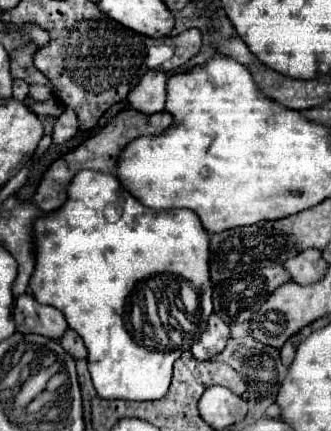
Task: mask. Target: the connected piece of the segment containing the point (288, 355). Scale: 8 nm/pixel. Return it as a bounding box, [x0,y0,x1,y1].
[280,340,296,366]

